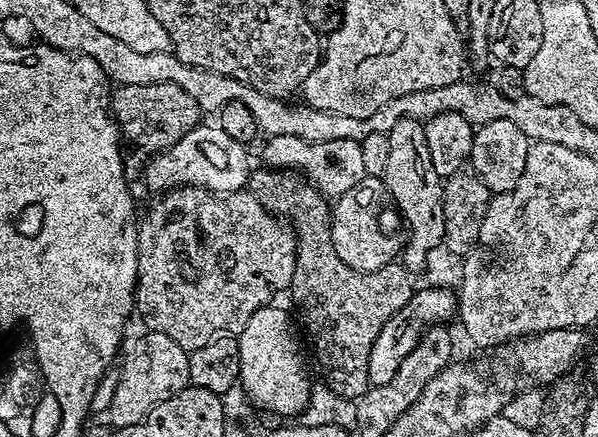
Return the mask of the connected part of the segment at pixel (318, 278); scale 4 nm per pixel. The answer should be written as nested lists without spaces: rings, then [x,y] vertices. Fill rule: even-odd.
[[[259,166],[251,170],[248,190],[271,215],[277,215],[285,220],[292,228],[295,239],[298,240],[296,269],[292,273],[288,295],[294,298],[299,313],[303,315],[302,323],[310,334],[311,345],[314,346],[314,359],[318,362],[319,369],[326,371],[324,383],[340,397],[357,401],[370,388],[368,356],[372,354],[372,344],[376,341],[380,329],[384,329],[392,313],[397,313],[403,305],[408,305],[408,301],[414,296],[416,284],[410,280],[413,279],[411,272],[397,262],[375,271],[357,271],[344,265],[344,261],[340,261],[340,256],[336,254],[336,245],[332,245],[330,232],[332,207],[327,196],[293,170]]]

